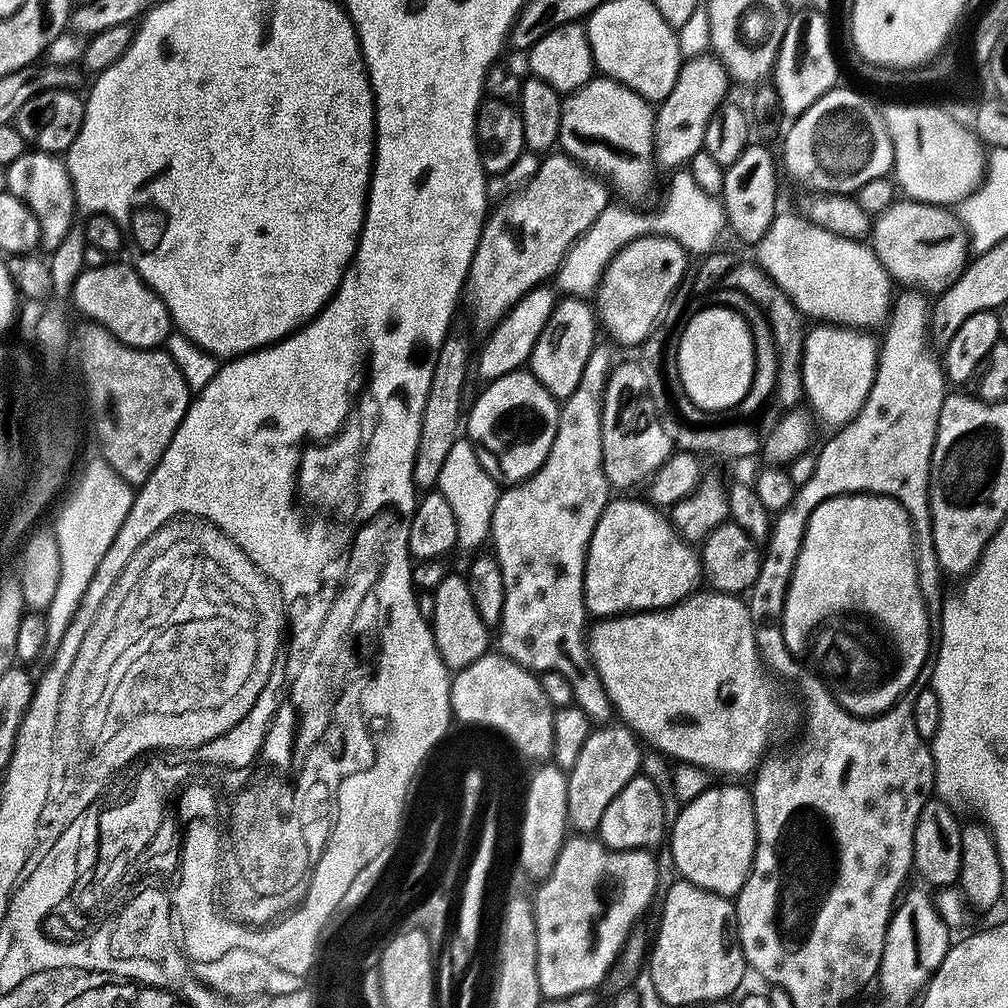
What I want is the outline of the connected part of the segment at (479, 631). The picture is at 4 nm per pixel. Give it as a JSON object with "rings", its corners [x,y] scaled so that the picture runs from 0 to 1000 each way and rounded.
{"rings":[[[440,570],[437,580],[428,588],[427,594],[429,594],[427,620],[430,635],[441,661],[445,665],[455,665],[481,651],[485,646],[484,627],[486,623],[478,617],[470,601],[470,593],[466,593],[466,581],[463,574],[459,570]]]}

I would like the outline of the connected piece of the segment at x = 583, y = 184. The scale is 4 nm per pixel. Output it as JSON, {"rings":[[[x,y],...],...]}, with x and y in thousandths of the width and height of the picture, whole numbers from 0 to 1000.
{"rings":[[[563,153],[552,154],[541,154],[535,160],[532,175],[526,177],[519,186],[513,186],[507,192],[500,194],[485,209],[484,217],[480,219],[480,227],[470,248],[462,279],[462,298],[472,305],[472,317],[476,321],[487,322],[495,318],[525,288],[547,279],[555,268],[556,261],[560,259],[560,253],[566,248],[567,241],[605,201],[604,184],[596,176],[584,171],[574,159],[569,159]]]}

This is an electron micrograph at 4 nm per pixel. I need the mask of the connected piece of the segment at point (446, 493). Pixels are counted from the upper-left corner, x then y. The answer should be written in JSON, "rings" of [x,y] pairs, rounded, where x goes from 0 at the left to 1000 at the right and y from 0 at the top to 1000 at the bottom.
{"rings":[[[454,435],[450,442],[446,442],[446,450],[438,462],[438,470],[435,470],[433,484],[446,498],[446,506],[450,506],[450,518],[454,522],[452,539],[458,545],[472,544],[485,535],[490,514],[490,502],[494,498],[497,485],[493,476],[474,458],[474,450],[467,437]]]}

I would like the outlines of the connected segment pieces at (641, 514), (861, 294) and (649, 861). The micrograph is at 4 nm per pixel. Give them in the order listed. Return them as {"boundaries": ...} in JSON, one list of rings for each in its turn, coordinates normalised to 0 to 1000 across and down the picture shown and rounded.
{"boundaries":[[[[604,495],[599,509],[593,514],[593,522],[589,522],[579,559],[579,601],[586,610],[588,607],[588,612],[602,613],[664,603],[695,582],[696,564],[691,545],[677,535],[658,507],[636,496]]],[[[778,209],[770,213],[764,228],[749,243],[749,261],[768,276],[786,298],[786,305],[803,318],[872,326],[880,318],[887,297],[887,279],[875,260],[860,241],[823,232],[794,214]]],[[[567,827],[561,832],[549,862],[531,878],[532,893],[527,894],[532,913],[532,961],[537,989],[559,992],[565,986],[588,983],[590,976],[602,973],[604,962],[611,957],[615,943],[632,920],[635,904],[651,885],[651,853],[647,848],[643,843],[608,845],[594,832],[579,827]]]]}

